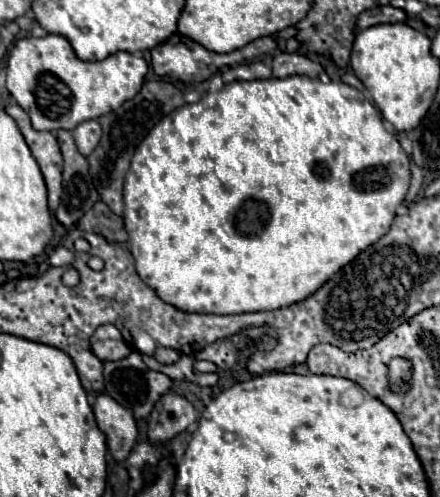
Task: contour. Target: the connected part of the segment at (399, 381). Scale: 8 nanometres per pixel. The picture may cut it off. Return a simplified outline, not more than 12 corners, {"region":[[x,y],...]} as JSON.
{"region":[[406,359],[390,363],[394,391],[404,391],[410,377]]}

